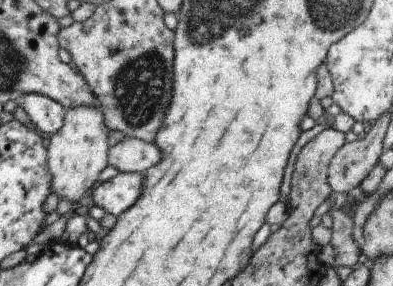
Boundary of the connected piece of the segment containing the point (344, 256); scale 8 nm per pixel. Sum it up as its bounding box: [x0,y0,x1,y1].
[327,209,361,267]

